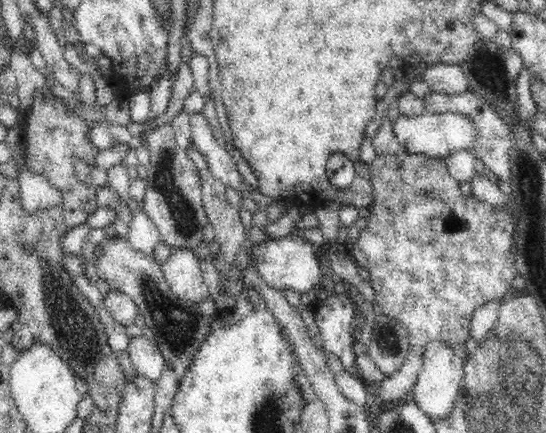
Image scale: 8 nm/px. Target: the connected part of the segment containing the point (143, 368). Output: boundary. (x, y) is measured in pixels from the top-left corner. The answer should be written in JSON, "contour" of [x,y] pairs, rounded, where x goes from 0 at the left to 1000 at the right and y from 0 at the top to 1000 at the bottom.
{"contour":[[[269,769],[238,783],[233,818],[255,864],[280,882],[293,875],[302,827],[284,785]]]}

